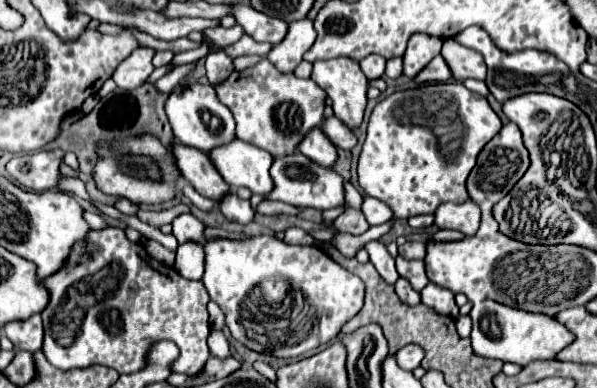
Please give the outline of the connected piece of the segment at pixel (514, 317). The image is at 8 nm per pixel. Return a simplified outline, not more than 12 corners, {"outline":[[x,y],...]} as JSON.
{"outline":[[472,304],[472,348],[526,366],[574,336],[550,316]]}

